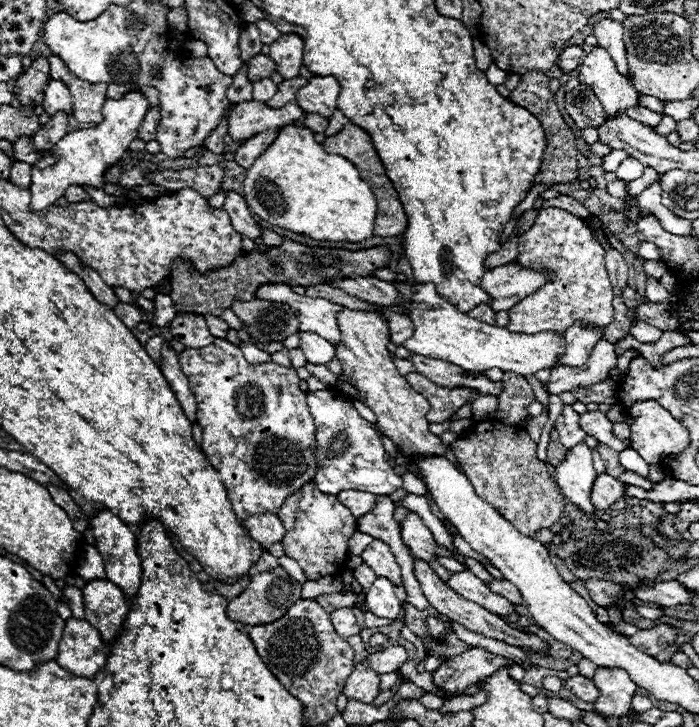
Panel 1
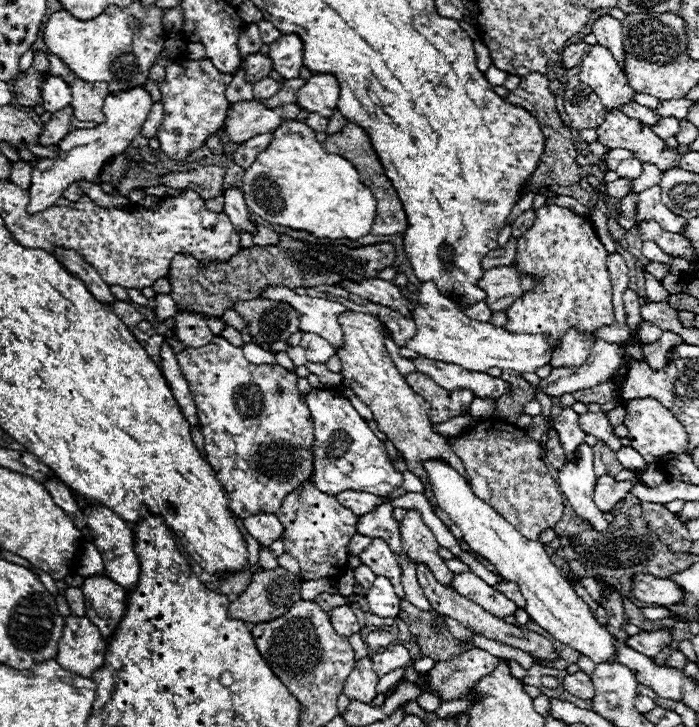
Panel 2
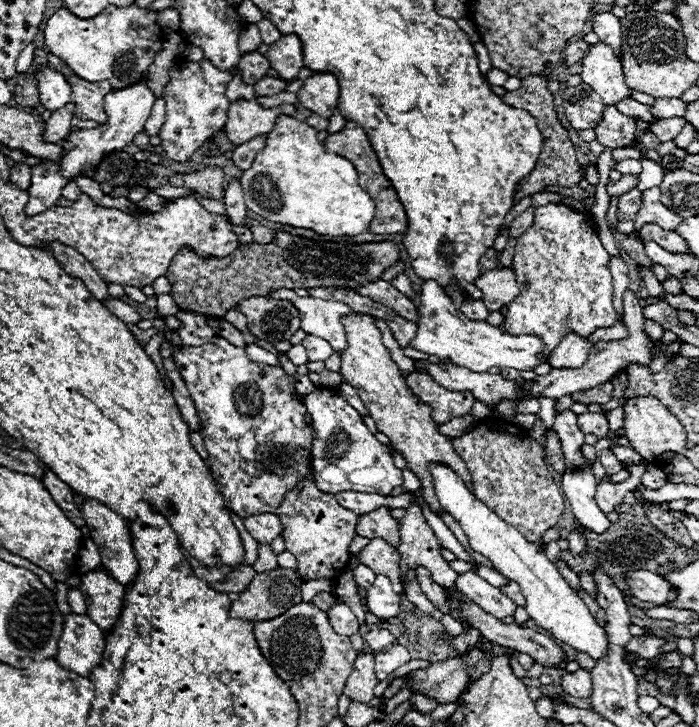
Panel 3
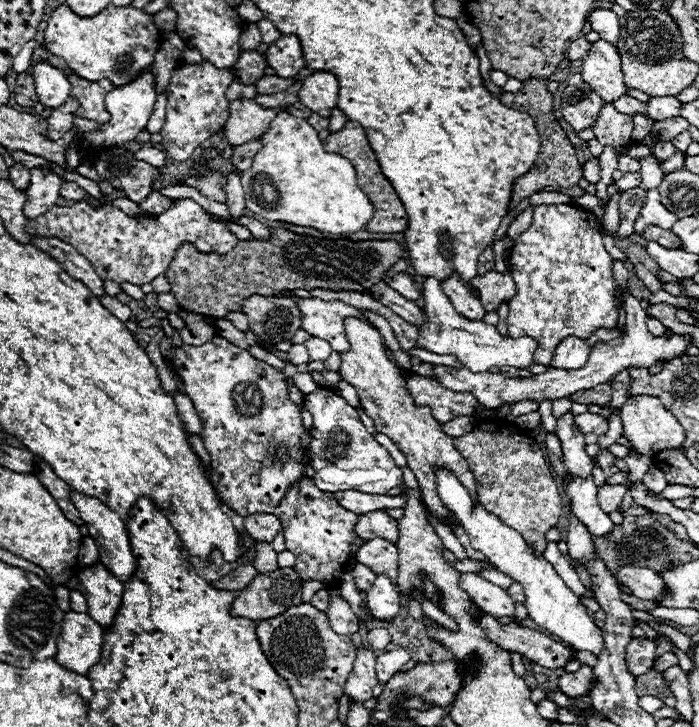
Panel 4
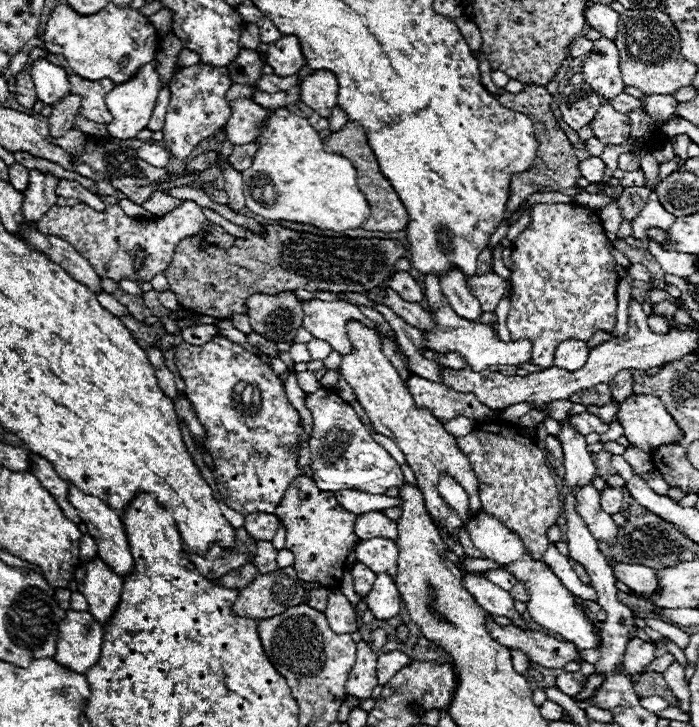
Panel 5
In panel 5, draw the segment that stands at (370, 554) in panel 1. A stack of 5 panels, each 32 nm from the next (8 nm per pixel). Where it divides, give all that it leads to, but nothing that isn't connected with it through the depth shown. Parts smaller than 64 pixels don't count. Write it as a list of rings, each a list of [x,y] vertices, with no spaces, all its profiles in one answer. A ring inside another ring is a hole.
[[[372,538],[360,540],[354,546],[356,560],[366,564],[372,572],[386,572],[396,578],[396,564],[398,564],[398,546],[394,540],[388,538]]]

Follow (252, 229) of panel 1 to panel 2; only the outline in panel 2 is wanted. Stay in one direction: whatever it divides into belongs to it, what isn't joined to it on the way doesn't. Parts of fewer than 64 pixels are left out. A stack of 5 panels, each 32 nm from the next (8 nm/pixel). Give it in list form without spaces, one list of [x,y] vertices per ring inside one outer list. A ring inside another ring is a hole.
[[[232,186],[232,188],[224,190],[224,212],[230,216],[230,222],[234,224],[234,228],[242,228],[242,230],[254,234],[248,206],[244,204],[244,194],[240,188]]]

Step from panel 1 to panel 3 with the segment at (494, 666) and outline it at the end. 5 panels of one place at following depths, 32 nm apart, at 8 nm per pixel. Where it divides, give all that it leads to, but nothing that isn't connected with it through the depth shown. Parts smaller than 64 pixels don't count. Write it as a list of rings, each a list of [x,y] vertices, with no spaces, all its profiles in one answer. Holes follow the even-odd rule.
[[[472,650],[468,656],[452,658],[452,660],[446,660],[446,662],[434,662],[434,664],[430,664],[430,666],[424,668],[424,670],[412,670],[408,676],[400,676],[400,678],[396,678],[394,682],[390,682],[390,686],[388,686],[388,688],[384,690],[384,694],[380,696],[382,704],[380,704],[378,708],[384,710],[386,702],[388,702],[396,692],[400,692],[404,686],[412,688],[412,690],[418,692],[418,694],[424,694],[424,696],[428,696],[428,698],[434,698],[438,704],[456,702],[458,696],[464,692],[466,684],[468,684],[470,680],[476,680],[478,676],[482,676],[482,672],[488,670],[488,664],[490,664],[490,660],[488,660],[482,652]]]

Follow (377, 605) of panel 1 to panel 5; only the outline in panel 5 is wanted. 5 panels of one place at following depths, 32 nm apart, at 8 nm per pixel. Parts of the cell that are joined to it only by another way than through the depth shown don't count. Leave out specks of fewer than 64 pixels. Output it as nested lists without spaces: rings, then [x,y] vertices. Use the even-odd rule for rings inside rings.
[[[376,574],[374,586],[366,596],[366,604],[378,620],[394,618],[400,610],[400,592],[388,574]]]

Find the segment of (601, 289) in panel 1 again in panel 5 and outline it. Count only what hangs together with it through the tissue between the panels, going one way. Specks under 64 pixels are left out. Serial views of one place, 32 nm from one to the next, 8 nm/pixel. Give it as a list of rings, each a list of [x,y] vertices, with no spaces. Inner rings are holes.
[[[568,202],[568,204],[532,204],[530,208],[530,224],[528,228],[514,240],[512,246],[512,288],[514,288],[514,296],[512,296],[512,306],[510,306],[510,314],[508,314],[508,330],[512,340],[530,340],[532,342],[532,356],[530,362],[540,366],[540,368],[550,368],[554,362],[554,352],[558,348],[560,342],[564,340],[582,340],[588,342],[592,338],[594,332],[598,330],[608,330],[612,332],[616,326],[616,288],[618,288],[618,274],[614,270],[616,262],[610,254],[610,250],[606,248],[606,232],[602,228],[602,220],[600,216],[586,206],[580,206],[576,202]]]

